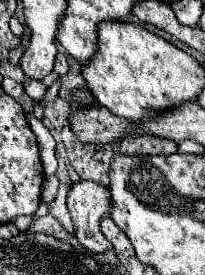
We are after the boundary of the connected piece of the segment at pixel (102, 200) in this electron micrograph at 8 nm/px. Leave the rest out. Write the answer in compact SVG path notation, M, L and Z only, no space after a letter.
M78 181L70 187L66 205L72 215L78 243L94 253L108 251L110 241L106 241L100 231L100 219L110 213L108 189L94 181Z

